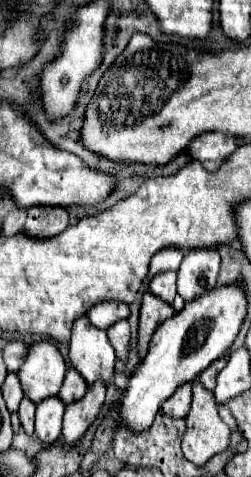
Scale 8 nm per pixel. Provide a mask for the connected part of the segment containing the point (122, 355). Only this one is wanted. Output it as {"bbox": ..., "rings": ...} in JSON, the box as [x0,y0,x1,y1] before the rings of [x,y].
{"bbox":[107,321,129,359],"rings":[[[117,321],[117,325],[113,325],[113,329],[107,329],[107,337],[117,353],[119,359],[127,359],[127,345],[129,345],[129,325],[127,321]]]}

